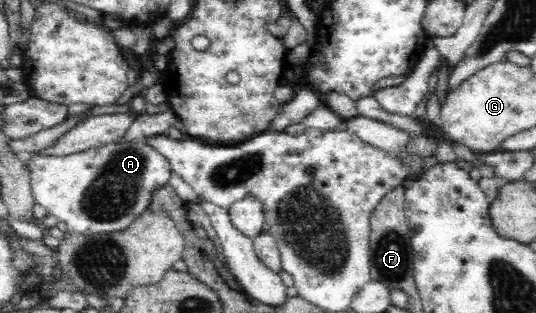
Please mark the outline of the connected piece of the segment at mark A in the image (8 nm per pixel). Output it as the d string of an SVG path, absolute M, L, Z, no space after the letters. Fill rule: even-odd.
M142 139L124 142L110 142L71 156L43 155L40 151L27 153L23 158L28 170L34 203L41 205L48 214L64 221L67 230L83 235L123 231L148 207L151 194L167 185L172 167L161 153Z

